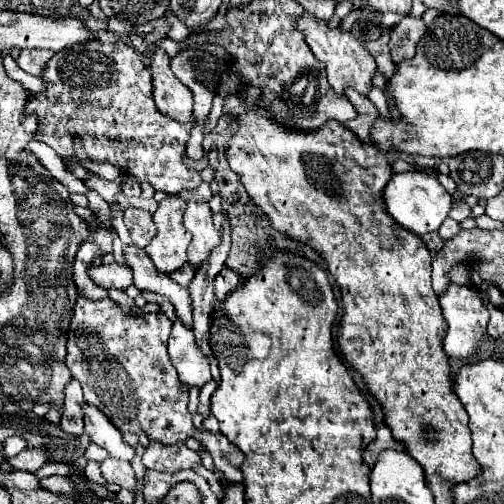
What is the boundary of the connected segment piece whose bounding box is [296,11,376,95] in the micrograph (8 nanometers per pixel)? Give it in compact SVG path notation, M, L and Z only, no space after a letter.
M302 11L296 17L296 29L304 33L304 39L310 45L316 59L320 59L326 65L328 83L336 93L344 93L346 87L354 87L362 95L368 93L368 89L372 87L372 73L376 71L376 63L370 51L362 45L362 39L354 37L350 31L342 31L340 27L328 27L326 21L318 21L318 17L310 11Z

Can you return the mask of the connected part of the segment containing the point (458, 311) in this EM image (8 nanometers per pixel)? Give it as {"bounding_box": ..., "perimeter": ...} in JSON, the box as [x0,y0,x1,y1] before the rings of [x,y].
{"bounding_box":[438,285,488,359],"perimeter":[[[450,285],[438,297],[438,301],[440,301],[440,307],[442,307],[442,315],[448,323],[448,331],[446,331],[446,337],[444,337],[444,351],[448,355],[460,357],[460,359],[474,355],[476,347],[488,339],[488,333],[486,333],[488,309],[482,305],[480,295],[466,285]]]}

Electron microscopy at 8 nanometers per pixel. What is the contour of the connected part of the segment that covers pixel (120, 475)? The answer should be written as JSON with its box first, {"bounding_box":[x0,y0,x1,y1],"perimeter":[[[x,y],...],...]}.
{"bounding_box":[102,457,136,489],"perimeter":[[[106,457],[102,461],[102,477],[106,481],[112,481],[120,487],[126,487],[126,489],[136,489],[136,477],[134,477],[134,469],[130,463],[120,463],[118,459],[112,459],[112,457]]]}

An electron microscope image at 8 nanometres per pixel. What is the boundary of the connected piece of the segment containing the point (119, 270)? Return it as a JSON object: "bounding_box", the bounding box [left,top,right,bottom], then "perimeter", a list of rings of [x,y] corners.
{"bounding_box":[88,263,132,289],"perimeter":[[[112,263],[112,265],[102,265],[98,269],[90,269],[88,275],[104,289],[108,287],[116,287],[116,289],[126,289],[130,287],[132,281],[132,271],[126,265],[120,263]]]}

